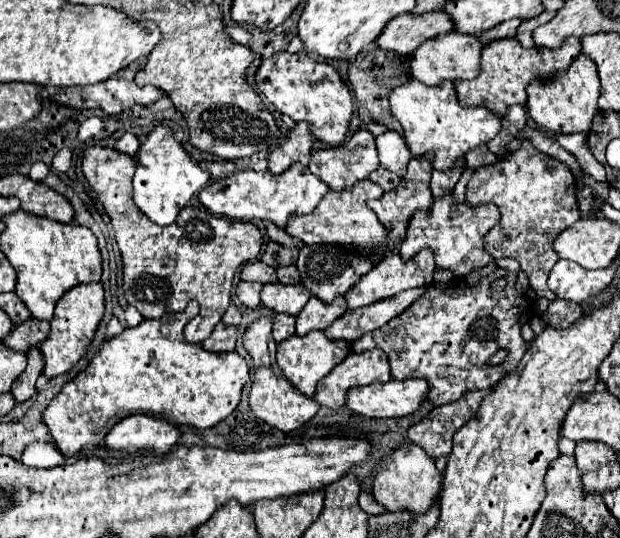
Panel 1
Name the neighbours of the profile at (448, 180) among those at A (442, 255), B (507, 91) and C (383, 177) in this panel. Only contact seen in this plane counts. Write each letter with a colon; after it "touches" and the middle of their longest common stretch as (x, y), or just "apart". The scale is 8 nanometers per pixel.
A: touches (443, 196)
B: apart
C: apart

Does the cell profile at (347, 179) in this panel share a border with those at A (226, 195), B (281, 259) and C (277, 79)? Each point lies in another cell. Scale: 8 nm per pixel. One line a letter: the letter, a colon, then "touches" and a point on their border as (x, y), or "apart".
A: touches (319, 178)
B: apart
C: touches (342, 144)

